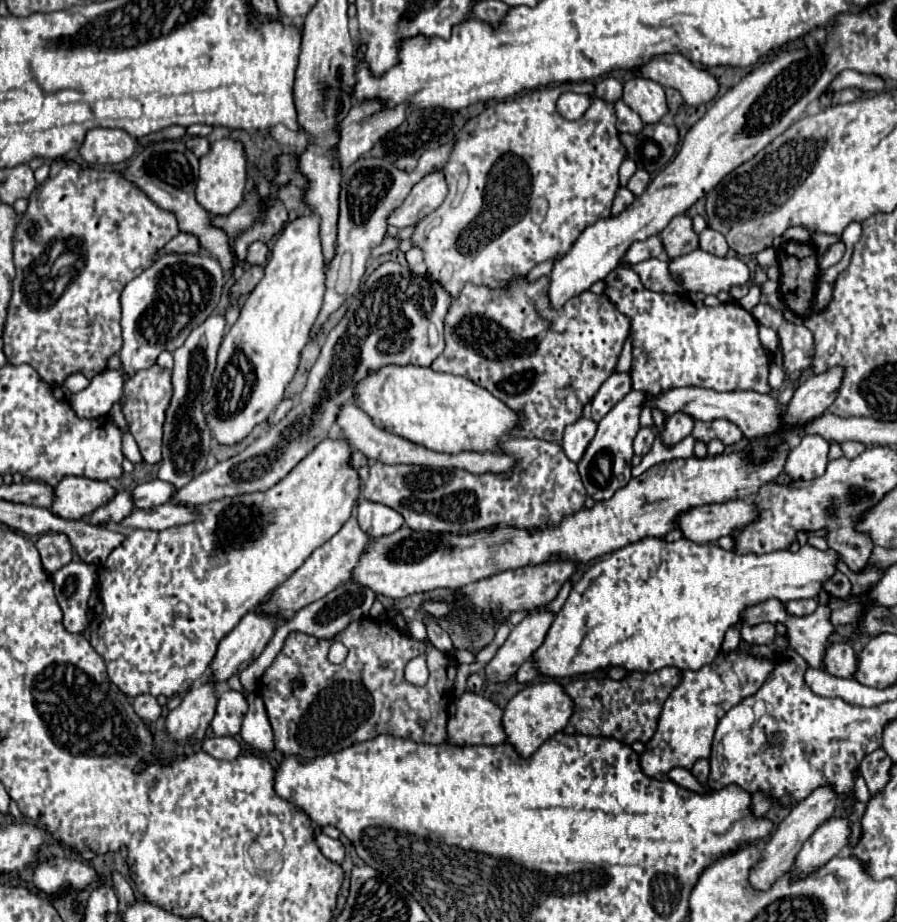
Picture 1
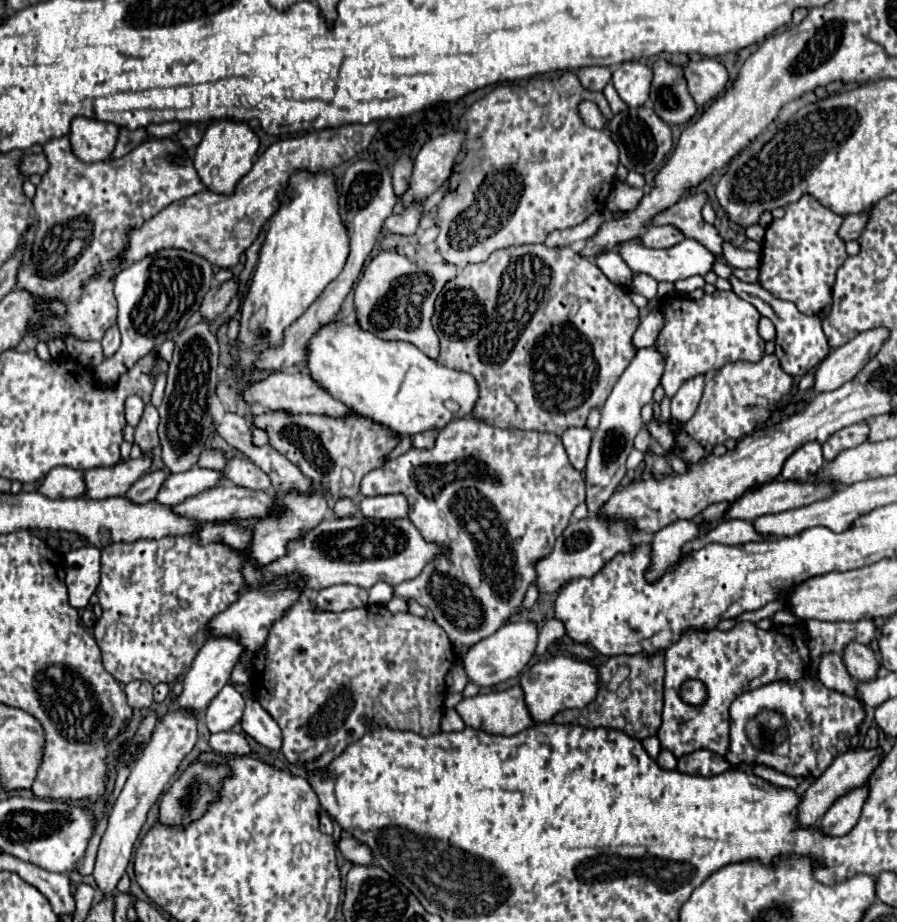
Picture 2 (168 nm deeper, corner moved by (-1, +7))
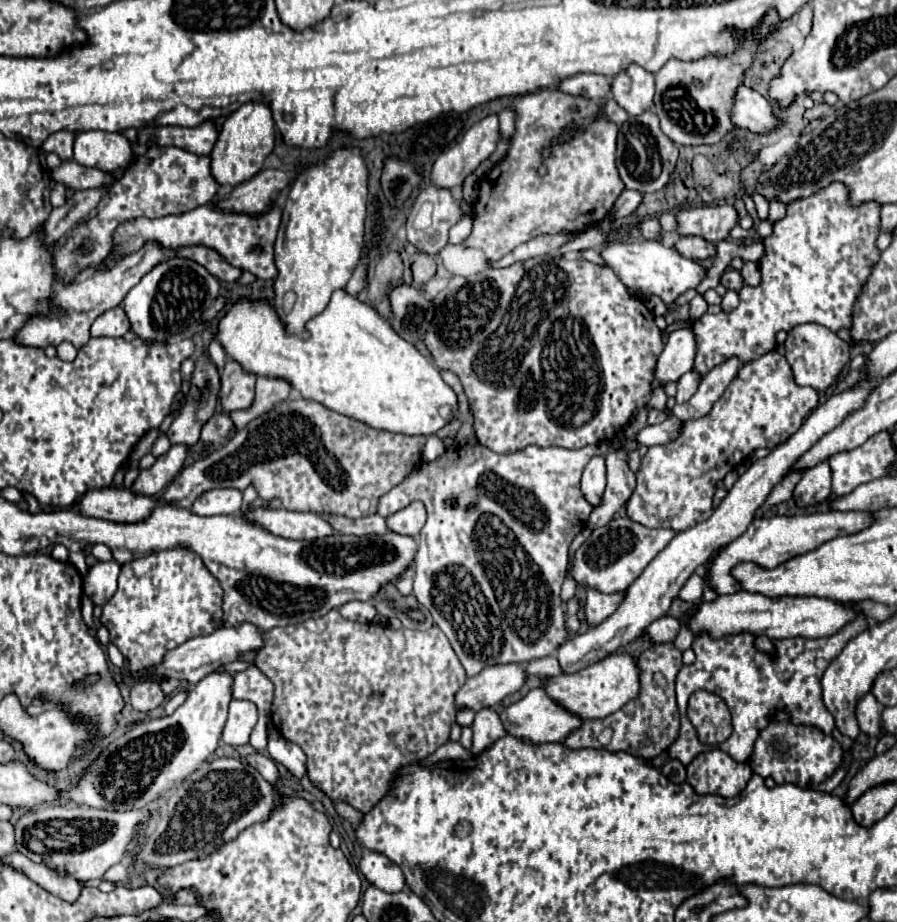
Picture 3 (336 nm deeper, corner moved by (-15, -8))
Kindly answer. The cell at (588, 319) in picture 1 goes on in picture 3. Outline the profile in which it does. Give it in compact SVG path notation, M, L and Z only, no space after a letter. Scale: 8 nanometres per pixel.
M544 255L544 257L528 259L524 263L514 263L504 269L490 267L472 277L452 277L448 287L440 291L432 299L432 303L434 303L434 319L426 329L424 345L430 353L432 363L438 369L452 371L458 375L464 387L464 393L468 397L472 415L474 415L476 437L480 445L492 449L494 453L516 453L528 445L538 445L538 447L554 445L554 447L564 447L564 449L582 449L586 445L610 441L632 419L634 411L642 409L644 403L650 401L654 367L656 367L660 351L664 349L664 343L660 339L660 331L654 323L652 311L638 297L630 295L628 289L620 283L620 279L616 279L614 271L608 267L588 263L588 261L568 261L562 257L558 257L558 263L556 263L554 257Z

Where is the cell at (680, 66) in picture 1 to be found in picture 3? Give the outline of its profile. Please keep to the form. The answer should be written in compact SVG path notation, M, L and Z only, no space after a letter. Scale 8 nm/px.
M746 85L738 87L736 91L732 121L734 125L756 135L772 133L774 129L780 129L784 125L784 121L774 113L772 101Z

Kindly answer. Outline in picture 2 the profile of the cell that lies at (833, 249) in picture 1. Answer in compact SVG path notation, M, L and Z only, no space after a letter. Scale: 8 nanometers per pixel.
M868 210L862 212L862 214L854 214L854 216L844 218L842 226L838 228L838 236L840 236L844 242L856 240L856 238L862 234L862 228L864 228L864 224L866 224L866 218L868 218Z

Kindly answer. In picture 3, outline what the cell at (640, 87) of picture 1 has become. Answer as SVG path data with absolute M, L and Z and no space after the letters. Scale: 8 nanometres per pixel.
M632 63L612 77L610 89L614 101L626 109L628 115L640 115L652 107L654 75Z

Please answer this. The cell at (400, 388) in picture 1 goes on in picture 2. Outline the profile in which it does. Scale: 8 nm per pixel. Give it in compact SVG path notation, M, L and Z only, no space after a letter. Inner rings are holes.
M330 322L330 324L322 326L320 332L308 344L308 370L310 370L312 378L324 390L328 390L334 398L342 400L346 406L354 408L358 414L372 418L374 422L388 426L390 430L394 430L396 434L402 434L402 436L414 436L414 434L422 434L428 430L440 432L452 420L472 416L472 410L480 396L480 386L472 374L446 368L446 366L438 364L436 360L428 358L424 352L420 352L412 344L378 340L374 334L362 332L362 328L358 328L356 324L344 326L340 322ZM446 400L456 402L458 410L456 412L448 410L444 406Z

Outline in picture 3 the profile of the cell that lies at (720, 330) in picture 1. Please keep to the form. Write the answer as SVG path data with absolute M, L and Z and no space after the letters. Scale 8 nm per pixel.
M830 183L828 187L812 193L810 197L796 199L786 205L786 217L776 221L772 235L766 237L764 255L758 263L762 281L756 287L744 285L740 291L740 305L730 313L710 315L704 313L694 321L694 333L698 343L694 369L702 375L708 373L716 363L728 359L728 355L740 355L740 361L752 361L774 349L774 335L778 331L790 331L802 323L818 323L830 331L840 331L852 327L852 307L866 285L874 265L880 259L876 239L880 235L880 203L870 201L862 205L852 205L848 199L848 187L844 183Z

